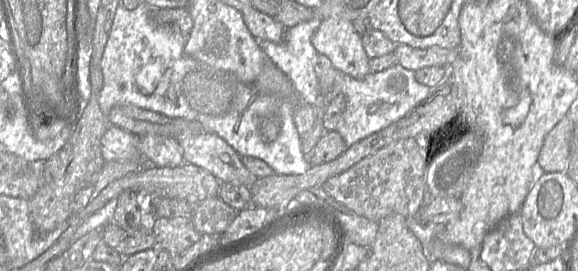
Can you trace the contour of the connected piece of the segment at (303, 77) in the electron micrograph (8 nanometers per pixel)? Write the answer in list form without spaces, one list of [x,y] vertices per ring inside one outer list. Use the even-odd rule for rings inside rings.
[[[312,19],[287,28],[284,40],[274,43],[267,40],[258,40],[260,48],[271,61],[290,79],[296,92],[297,99],[306,102],[313,107],[320,96],[318,79],[315,72],[318,52],[312,43],[312,37],[317,31],[321,21]]]

